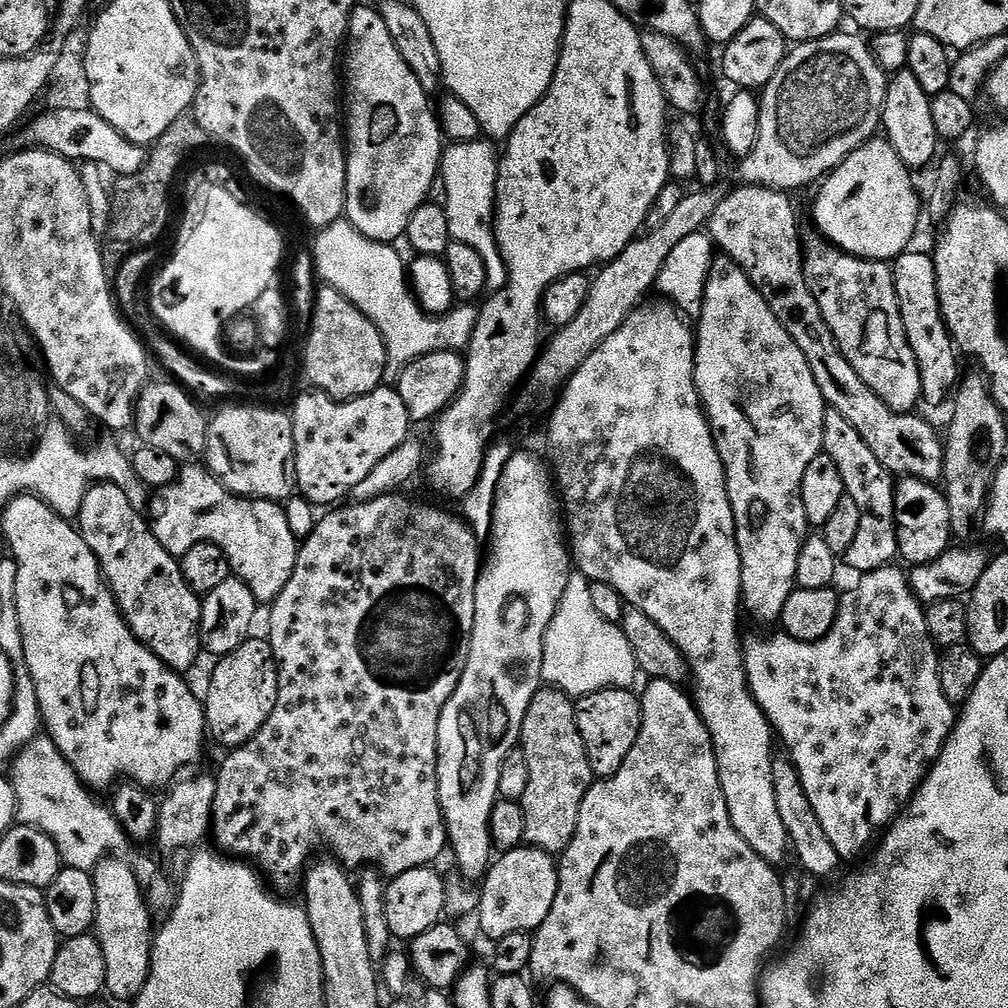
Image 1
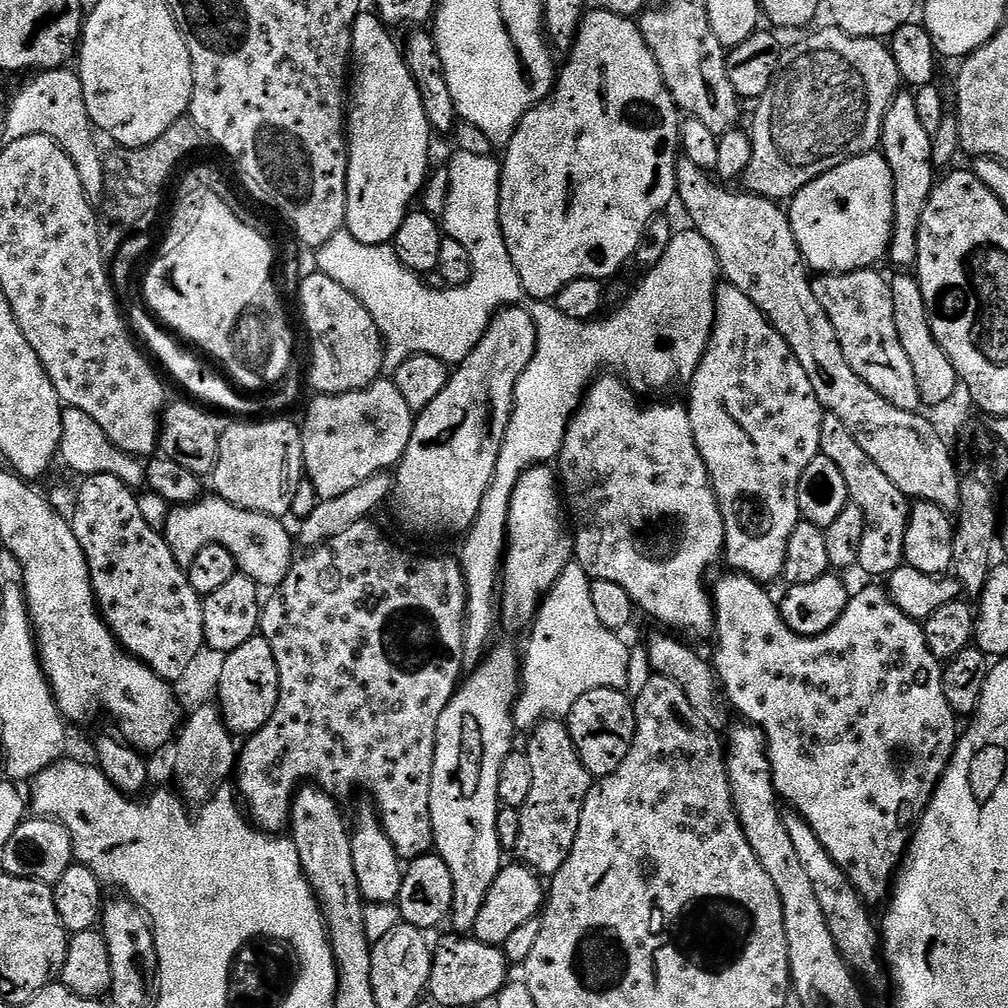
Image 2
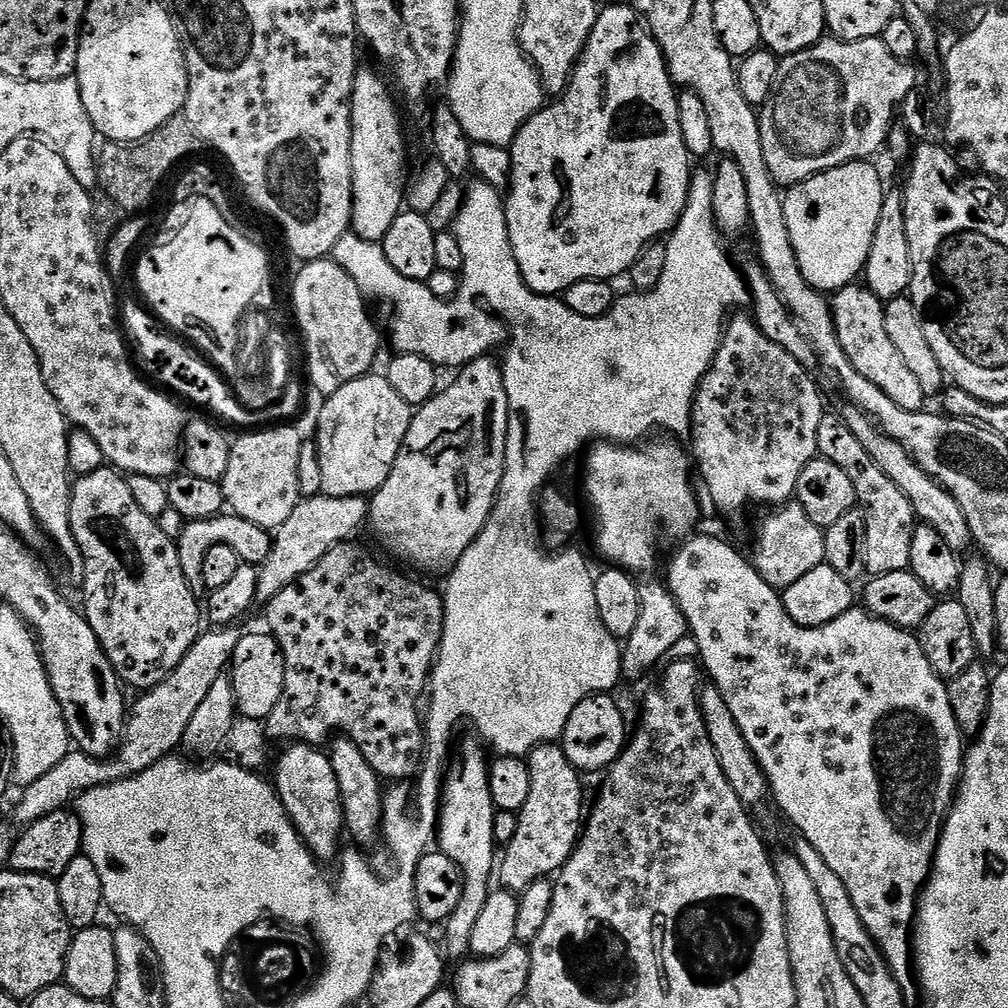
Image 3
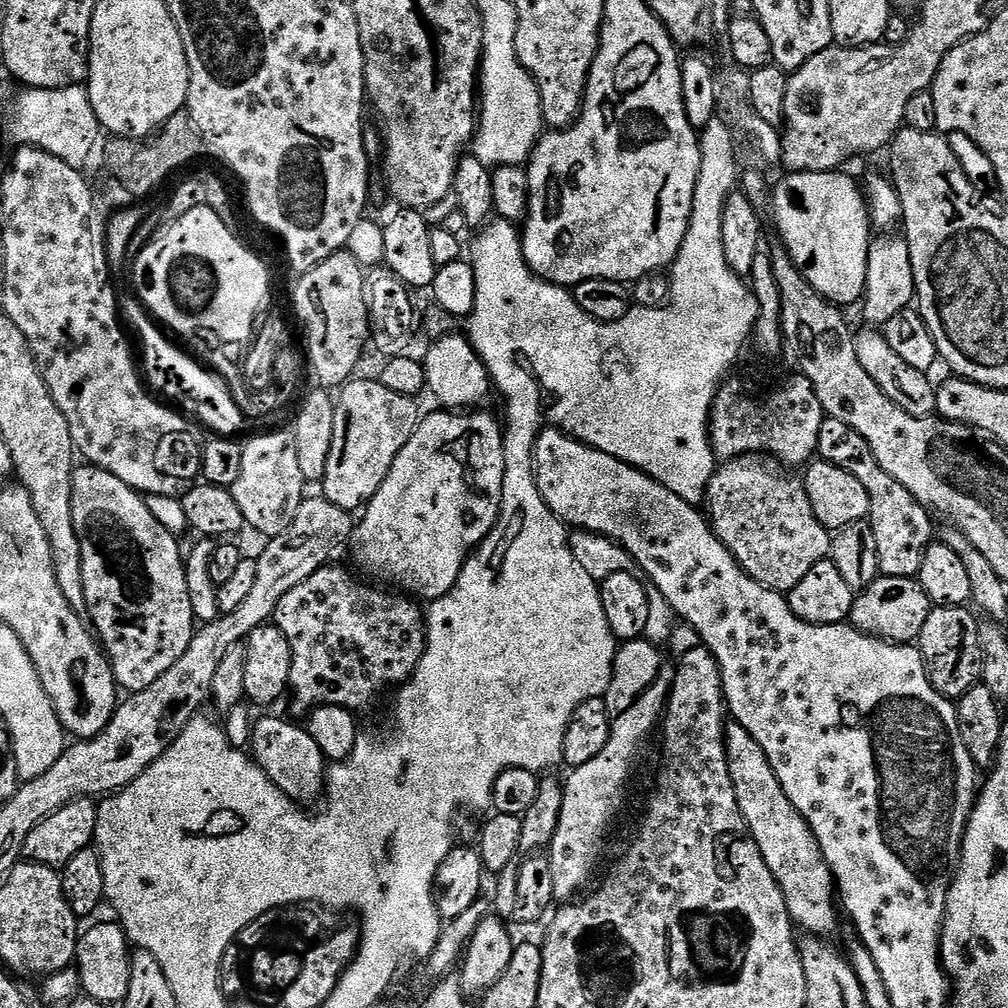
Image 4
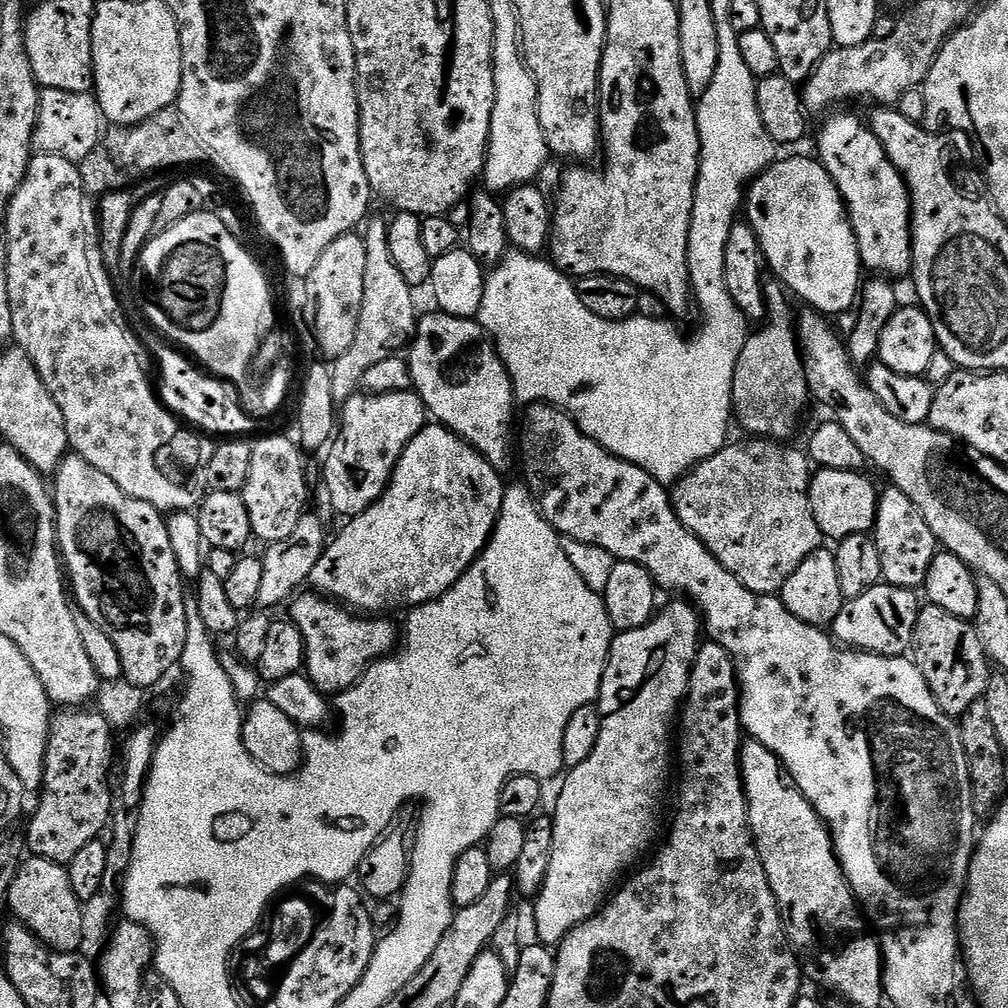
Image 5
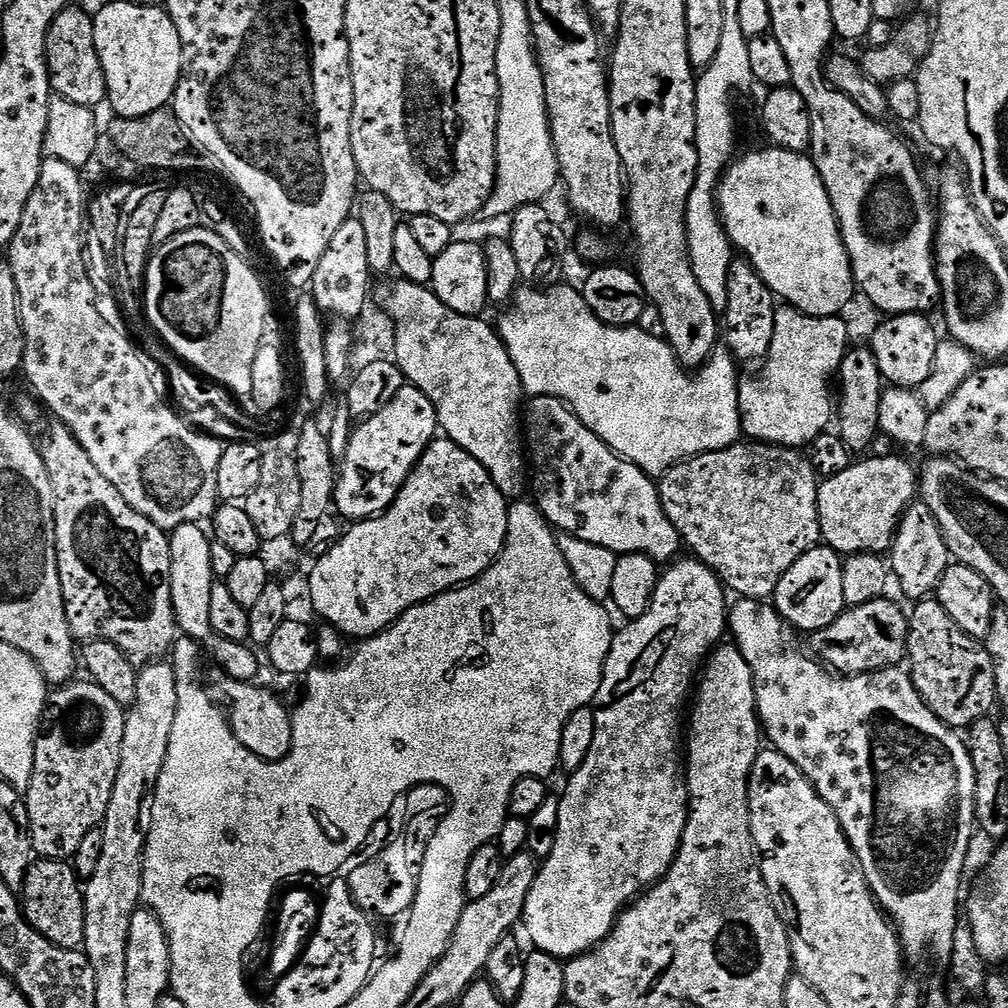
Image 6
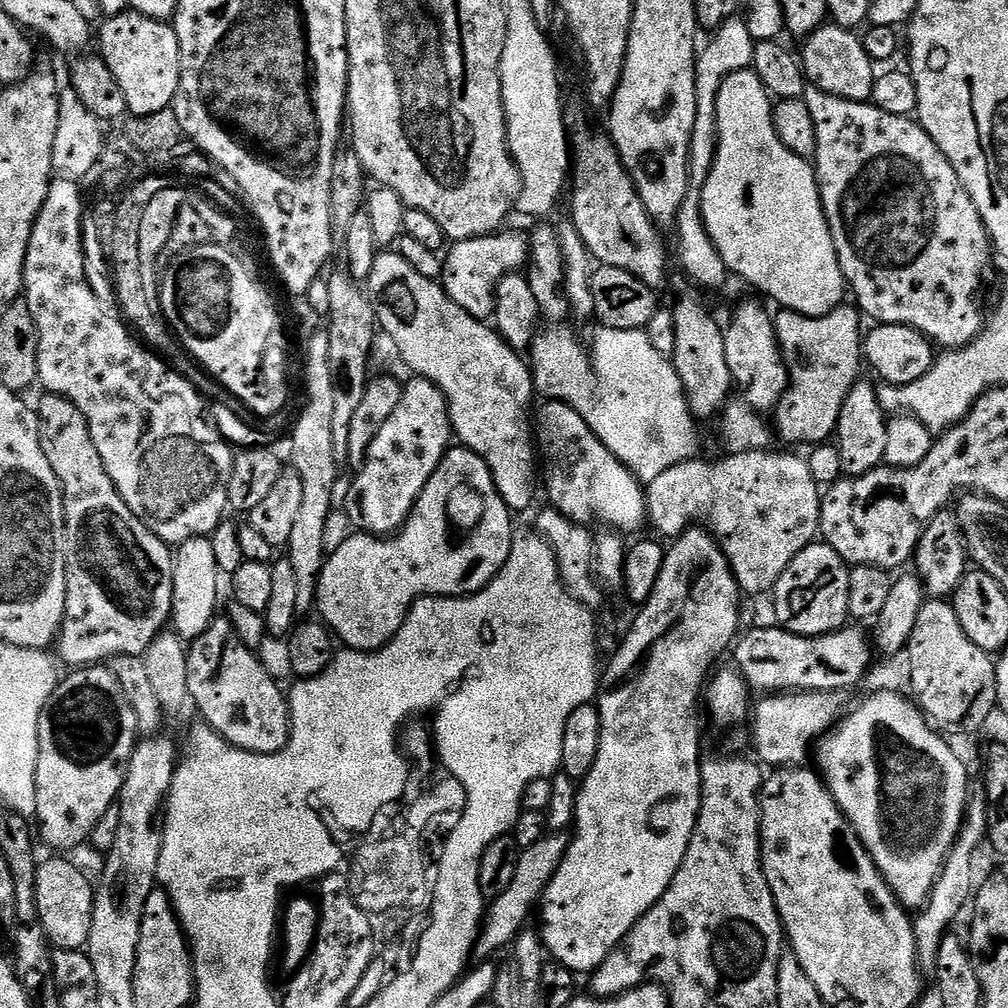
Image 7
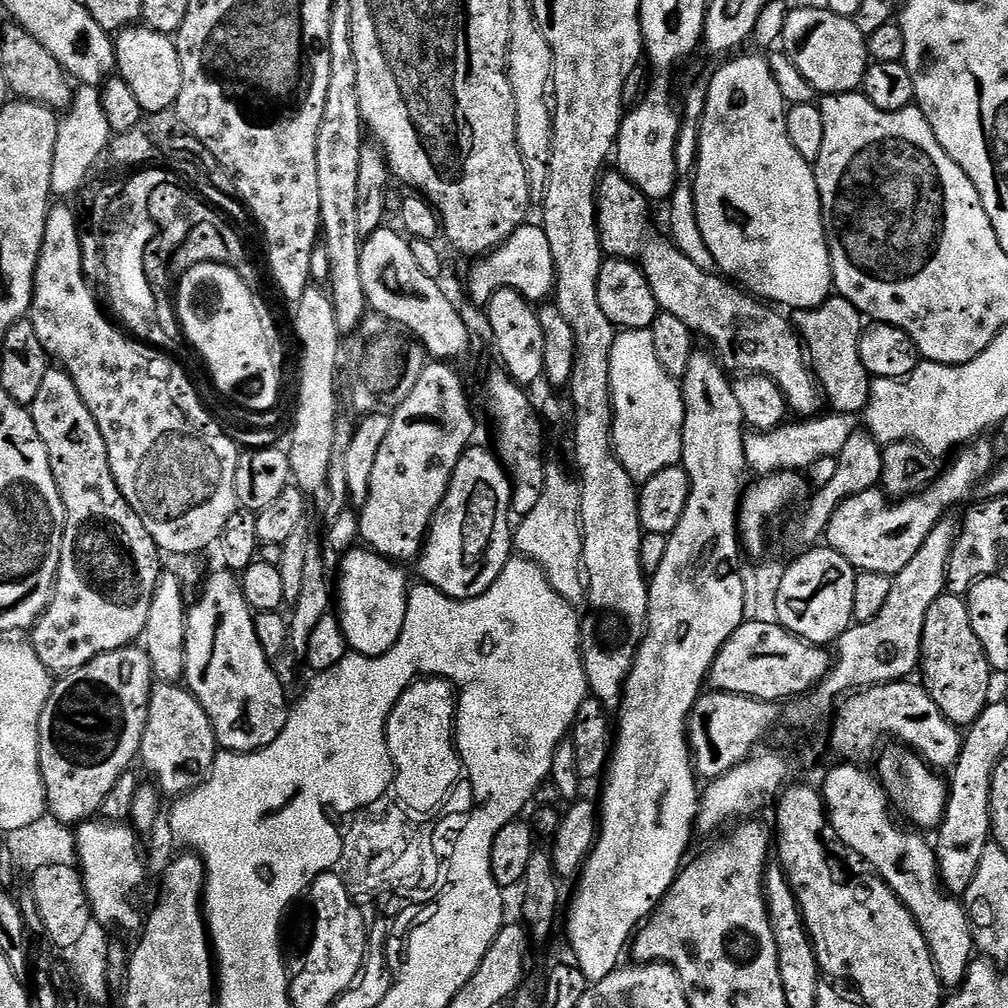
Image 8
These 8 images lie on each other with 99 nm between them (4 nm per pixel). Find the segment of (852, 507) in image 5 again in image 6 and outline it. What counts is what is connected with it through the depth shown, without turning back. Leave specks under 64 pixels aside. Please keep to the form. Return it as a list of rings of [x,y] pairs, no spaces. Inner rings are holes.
[[[872,456],[849,463],[846,470],[821,479],[818,490],[818,522],[820,539],[841,557],[858,552],[884,554],[892,547],[892,539],[900,519],[918,496],[918,472],[896,456]]]

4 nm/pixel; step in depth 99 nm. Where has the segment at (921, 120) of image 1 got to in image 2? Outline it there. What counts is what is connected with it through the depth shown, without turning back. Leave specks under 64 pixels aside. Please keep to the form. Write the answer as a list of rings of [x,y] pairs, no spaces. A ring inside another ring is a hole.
[[[911,91],[897,92],[886,110],[880,148],[894,178],[894,222],[887,259],[893,260],[900,267],[897,269],[908,270],[915,265],[918,258],[918,230],[922,222],[922,210],[926,210],[926,202],[938,179],[932,166],[932,133],[922,127],[916,98]]]

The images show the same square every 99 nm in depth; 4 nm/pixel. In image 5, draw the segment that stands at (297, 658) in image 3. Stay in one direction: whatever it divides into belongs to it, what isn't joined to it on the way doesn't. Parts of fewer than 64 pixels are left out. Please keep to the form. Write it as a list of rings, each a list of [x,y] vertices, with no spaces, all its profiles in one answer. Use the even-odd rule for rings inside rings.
[[[308,590],[297,595],[291,601],[292,623],[302,630],[304,639],[304,666],[308,680],[323,694],[339,694],[354,686],[362,678],[362,674],[376,660],[385,659],[397,651],[398,628],[391,624],[388,618],[369,618],[364,614],[357,614],[347,607],[341,606],[337,601],[315,591]]]

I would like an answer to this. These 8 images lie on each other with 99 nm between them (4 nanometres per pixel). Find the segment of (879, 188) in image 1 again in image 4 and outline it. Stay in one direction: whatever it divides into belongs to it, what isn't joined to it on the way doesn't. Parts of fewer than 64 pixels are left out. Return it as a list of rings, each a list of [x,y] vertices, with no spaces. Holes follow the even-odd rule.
[[[833,170],[831,172],[793,172],[789,171],[787,173],[788,177],[785,178],[784,181],[781,182],[780,185],[777,186],[775,185],[774,191],[771,193],[770,196],[770,209],[772,208],[772,216],[774,219],[776,219],[776,228],[778,231],[780,231],[780,236],[782,239],[782,246],[783,248],[786,249],[786,251],[790,254],[790,258],[792,259],[793,262],[796,263],[798,266],[798,270],[801,272],[802,275],[806,278],[806,282],[810,282],[810,286],[814,286],[814,290],[818,290],[818,294],[822,294],[825,298],[828,300],[831,300],[833,304],[837,306],[845,306],[844,304],[852,304],[861,299],[864,295],[864,287],[866,286],[866,258],[868,257],[868,246],[869,243],[874,235],[874,229],[872,227],[872,219],[868,217],[868,201],[864,199],[864,194],[861,188],[861,185],[859,183],[856,184],[854,181],[851,180],[850,177],[847,176],[846,173],[844,173],[844,170]]]

